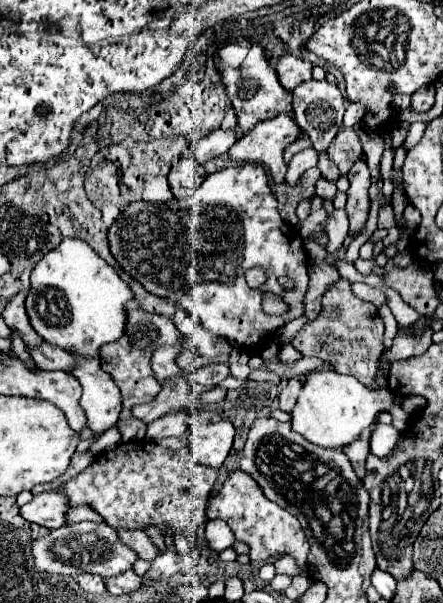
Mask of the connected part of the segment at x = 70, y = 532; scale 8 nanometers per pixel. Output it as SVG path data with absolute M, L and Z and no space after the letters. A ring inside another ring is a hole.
M79 522L79 524L61 526L51 534L47 534L45 538L33 542L33 556L35 556L35 566L41 572L67 574L67 576L89 572L89 574L99 574L103 578L111 578L115 574L123 574L123 570L131 570L139 558L135 550L119 542L117 530L107 526L105 522L103 524Z

